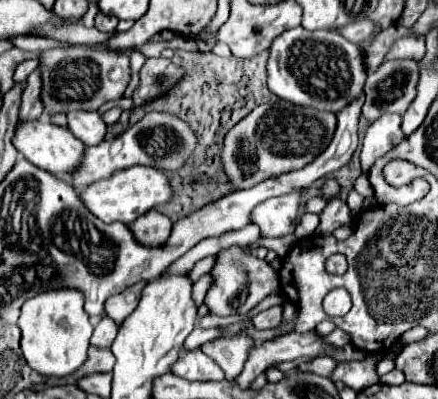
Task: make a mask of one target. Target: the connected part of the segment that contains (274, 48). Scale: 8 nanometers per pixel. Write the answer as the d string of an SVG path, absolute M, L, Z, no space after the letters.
M303 27L287 29L269 49L267 85L277 97L295 105L339 113L347 103L365 95L365 81L367 69L363 51L337 31L307 31Z

